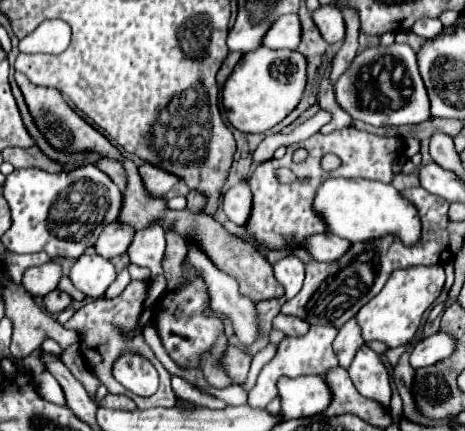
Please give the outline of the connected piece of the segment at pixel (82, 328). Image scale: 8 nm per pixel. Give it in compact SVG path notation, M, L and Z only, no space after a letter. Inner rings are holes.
M131 281L123 293L119 293L117 297L109 299L109 297L99 297L95 301L87 301L85 307L81 307L67 323L65 327L69 327L71 331L77 331L81 335L81 355L89 367L89 371L93 371L93 375L107 387L109 393L121 393L131 397L137 403L137 409L151 409L151 407L175 407L177 405L177 397L171 389L171 375L169 371L161 365L161 361L155 357L155 353L151 351L151 347L145 343L143 333L139 329L139 319L143 313L143 303L149 297L149 289L151 289L151 281ZM129 333L137 333L135 337L131 337ZM121 351L135 351L145 355L147 359L151 359L151 363L155 365L155 369L159 371L159 389L153 397L139 397L135 393L131 393L129 389L125 389L121 383L115 381L111 367L113 361L121 355Z

